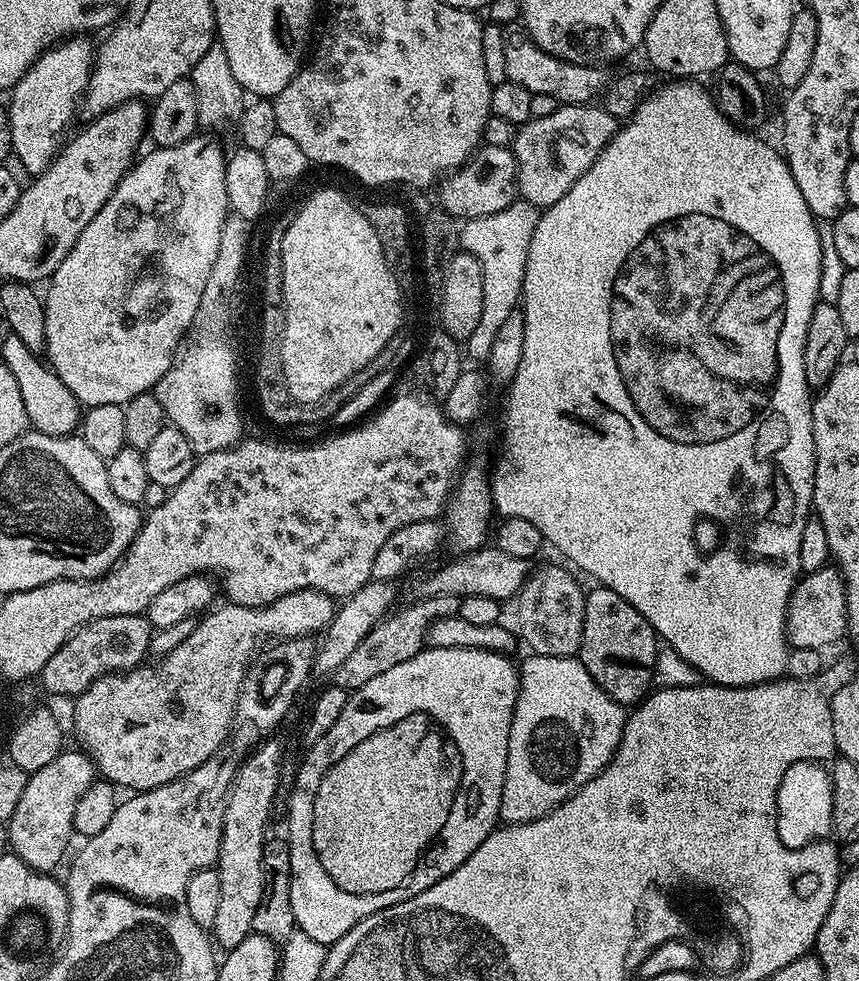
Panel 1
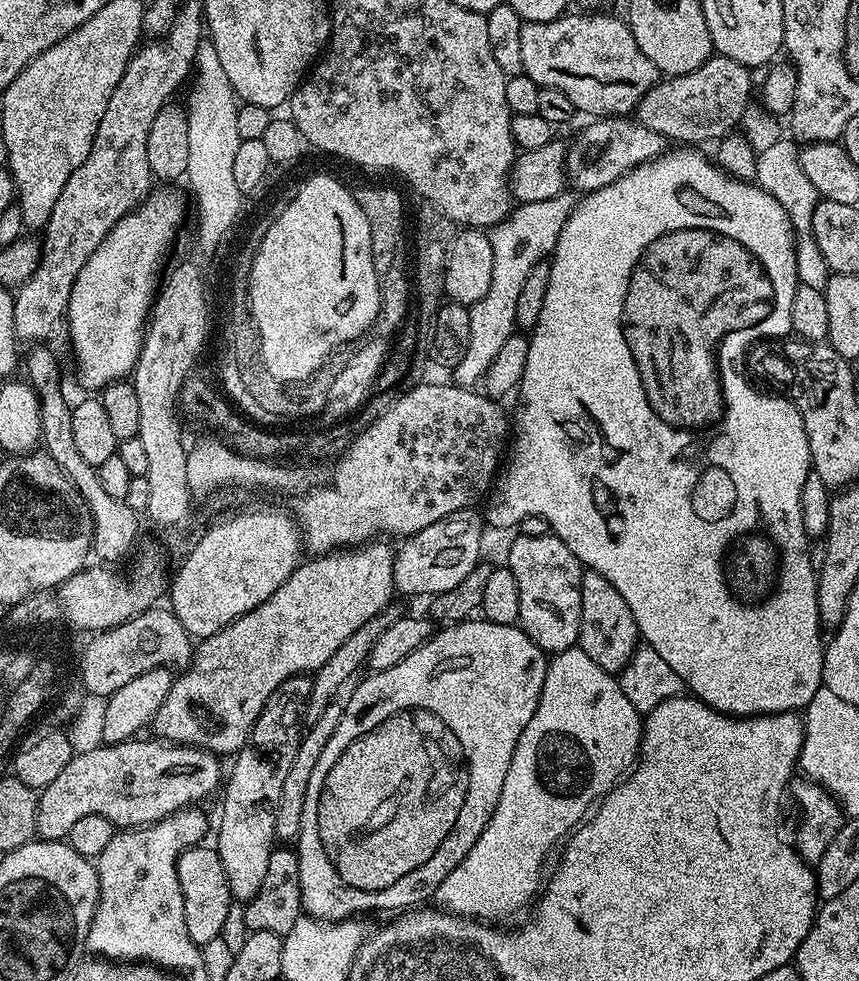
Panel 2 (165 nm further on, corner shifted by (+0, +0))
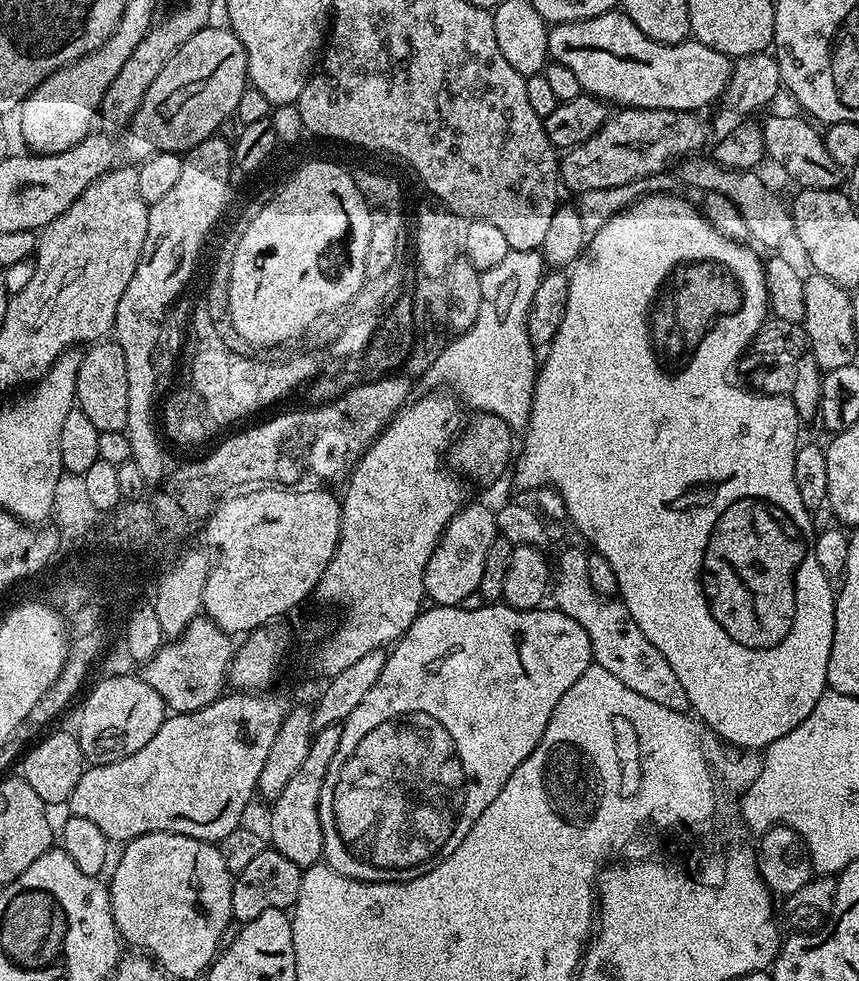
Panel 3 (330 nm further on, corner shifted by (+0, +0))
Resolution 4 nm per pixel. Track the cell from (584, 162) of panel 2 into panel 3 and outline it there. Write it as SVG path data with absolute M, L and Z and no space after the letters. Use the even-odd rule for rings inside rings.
M696 154L685 159L679 165L679 168L682 183L689 184L692 188L700 188L701 193L717 192L718 194L726 194L726 198L730 198L730 202L734 202L734 206L738 206L742 218L746 218L748 235L753 241L757 240L755 243L761 249L776 248L787 236L789 239L793 235L792 213L789 205L785 201L783 204L768 189L768 184L759 176L759 171L749 170L743 172L737 168L724 168L715 158L708 157L707 160L704 154Z

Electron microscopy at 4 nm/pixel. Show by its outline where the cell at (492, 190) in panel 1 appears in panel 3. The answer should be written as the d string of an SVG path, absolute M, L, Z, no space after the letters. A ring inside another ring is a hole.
M620 108L617 113L617 116L616 113L609 115L607 122L594 135L586 138L586 142L563 153L558 180L573 194L590 190L610 190L610 186L626 186L630 182L644 180L648 176L659 176L667 169L664 168L667 164L675 165L681 158L699 153L703 149L700 147L708 140L708 128L695 112L675 112L661 108Z

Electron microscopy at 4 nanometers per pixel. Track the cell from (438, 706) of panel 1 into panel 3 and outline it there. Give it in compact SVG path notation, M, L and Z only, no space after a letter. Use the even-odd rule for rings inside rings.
M488 602L480 606L484 608L468 607L425 607L414 618L410 630L406 630L406 634L391 645L386 666L382 666L382 674L378 674L378 682L370 686L366 698L358 702L354 714L343 722L342 742L338 742L334 762L330 762L330 770L326 770L326 778L322 782L320 821L324 839L323 863L338 870L338 874L346 874L346 878L362 882L402 882L418 878L434 870L438 862L450 858L450 854L462 846L462 838L470 834L482 810L486 810L486 806L498 798L498 790L506 786L510 774L514 774L514 770L518 770L518 766L530 758L550 722L550 714L554 714L554 706L558 706L562 700L562 694L566 694L566 690L570 690L570 686L574 686L574 682L578 682L578 678L582 678L582 674L594 663L586 630L582 630L574 618L562 614L555 606L518 610L503 602Z

